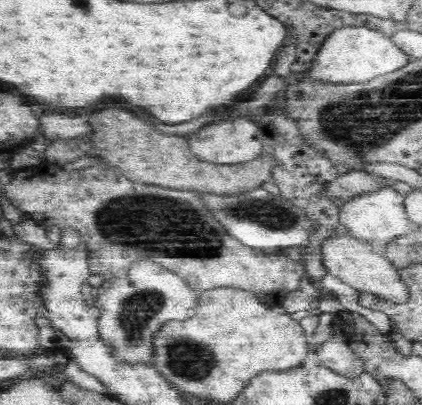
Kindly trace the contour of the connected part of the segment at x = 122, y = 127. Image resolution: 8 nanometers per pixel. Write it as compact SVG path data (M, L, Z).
M104 108L100 112L94 112L88 122L92 130L88 130L82 136L50 140L44 150L48 162L62 166L81 156L98 156L103 162L110 162L119 168L126 178L134 182L216 192L216 194L224 194L224 192L232 194L232 192L242 192L254 186L261 186L263 182L271 181L272 169L279 163L269 151L265 151L258 158L238 164L202 162L192 156L188 142L184 138L160 134L154 128L150 128L144 120L136 118L132 112L124 108Z

